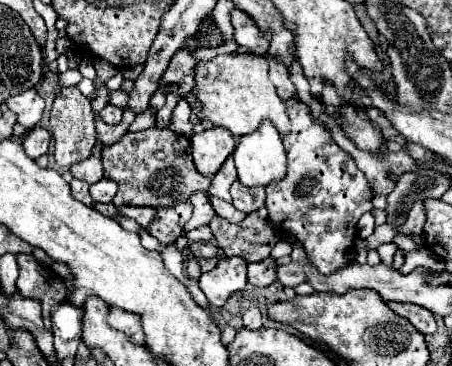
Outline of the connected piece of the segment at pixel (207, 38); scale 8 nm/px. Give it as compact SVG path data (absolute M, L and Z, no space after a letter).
M211 19L202 23L202 27L197 31L196 38L197 43L200 43L203 47L219 47L221 43L225 43L223 33L211 23Z

